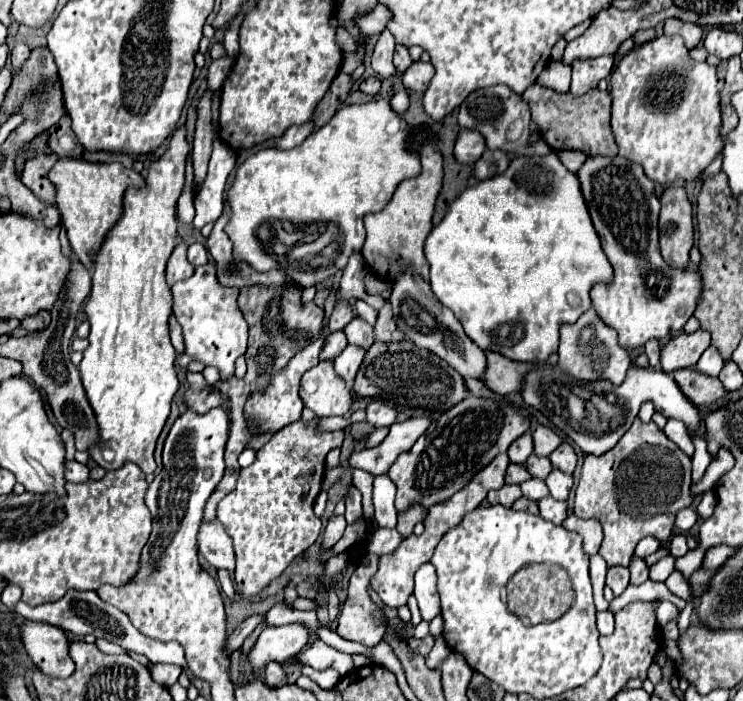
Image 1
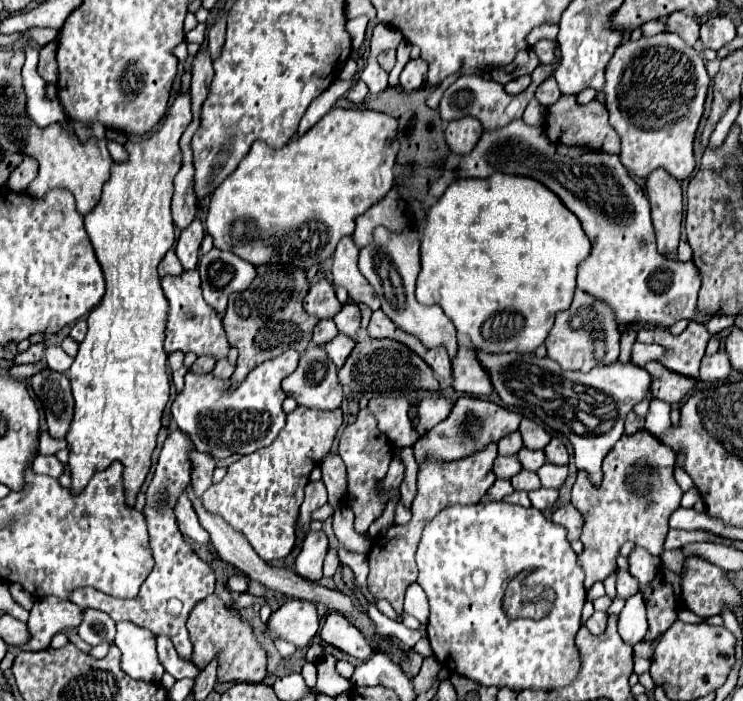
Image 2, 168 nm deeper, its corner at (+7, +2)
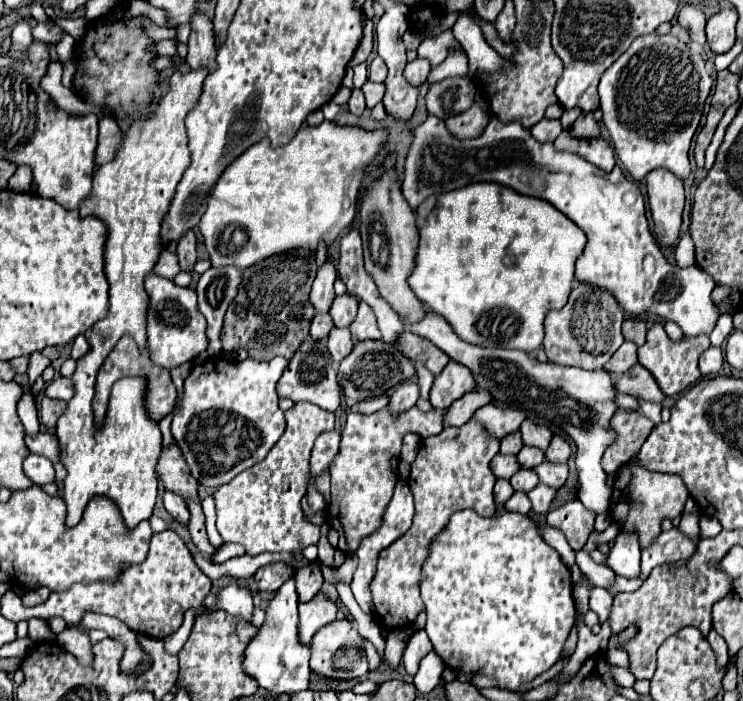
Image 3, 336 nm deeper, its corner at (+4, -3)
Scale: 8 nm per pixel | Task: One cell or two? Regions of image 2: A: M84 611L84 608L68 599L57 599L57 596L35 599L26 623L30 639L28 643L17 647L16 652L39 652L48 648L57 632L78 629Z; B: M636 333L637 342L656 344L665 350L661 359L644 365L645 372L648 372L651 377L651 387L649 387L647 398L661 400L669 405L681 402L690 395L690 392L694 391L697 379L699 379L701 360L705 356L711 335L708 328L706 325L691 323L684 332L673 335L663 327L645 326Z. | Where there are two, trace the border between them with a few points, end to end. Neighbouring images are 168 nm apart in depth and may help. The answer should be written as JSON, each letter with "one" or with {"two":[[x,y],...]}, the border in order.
{"A":"one","B":{"two":[[656,361],[667,369],[696,380]]}}

